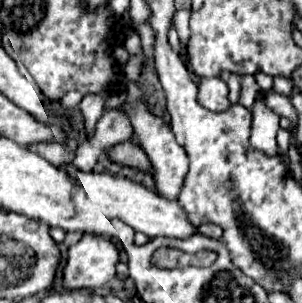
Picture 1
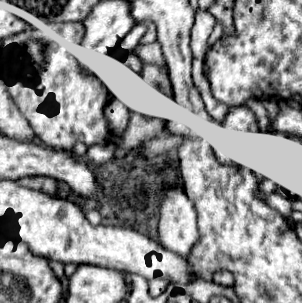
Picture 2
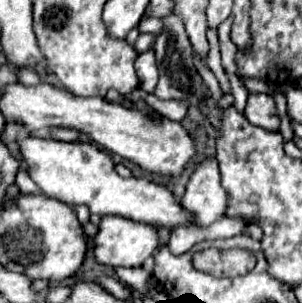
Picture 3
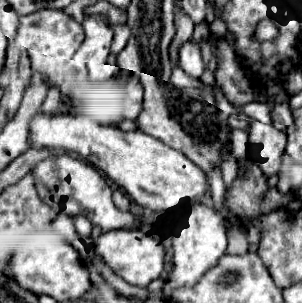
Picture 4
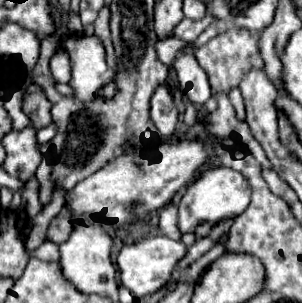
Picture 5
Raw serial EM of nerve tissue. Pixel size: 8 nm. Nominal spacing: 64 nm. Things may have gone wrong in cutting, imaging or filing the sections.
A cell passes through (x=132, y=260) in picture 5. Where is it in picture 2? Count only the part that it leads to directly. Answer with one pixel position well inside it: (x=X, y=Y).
(x=94, y=292)

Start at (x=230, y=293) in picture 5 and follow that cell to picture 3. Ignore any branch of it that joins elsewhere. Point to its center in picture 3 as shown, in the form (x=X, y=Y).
(x=43, y=235)

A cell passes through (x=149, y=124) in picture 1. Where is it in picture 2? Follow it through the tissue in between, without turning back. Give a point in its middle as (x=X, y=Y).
(x=179, y=219)

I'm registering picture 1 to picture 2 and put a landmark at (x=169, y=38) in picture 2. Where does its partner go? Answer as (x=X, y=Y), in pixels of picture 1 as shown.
(x=150, y=11)

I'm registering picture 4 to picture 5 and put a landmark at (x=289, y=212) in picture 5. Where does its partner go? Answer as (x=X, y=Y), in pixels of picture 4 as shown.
(x=1, y=197)

